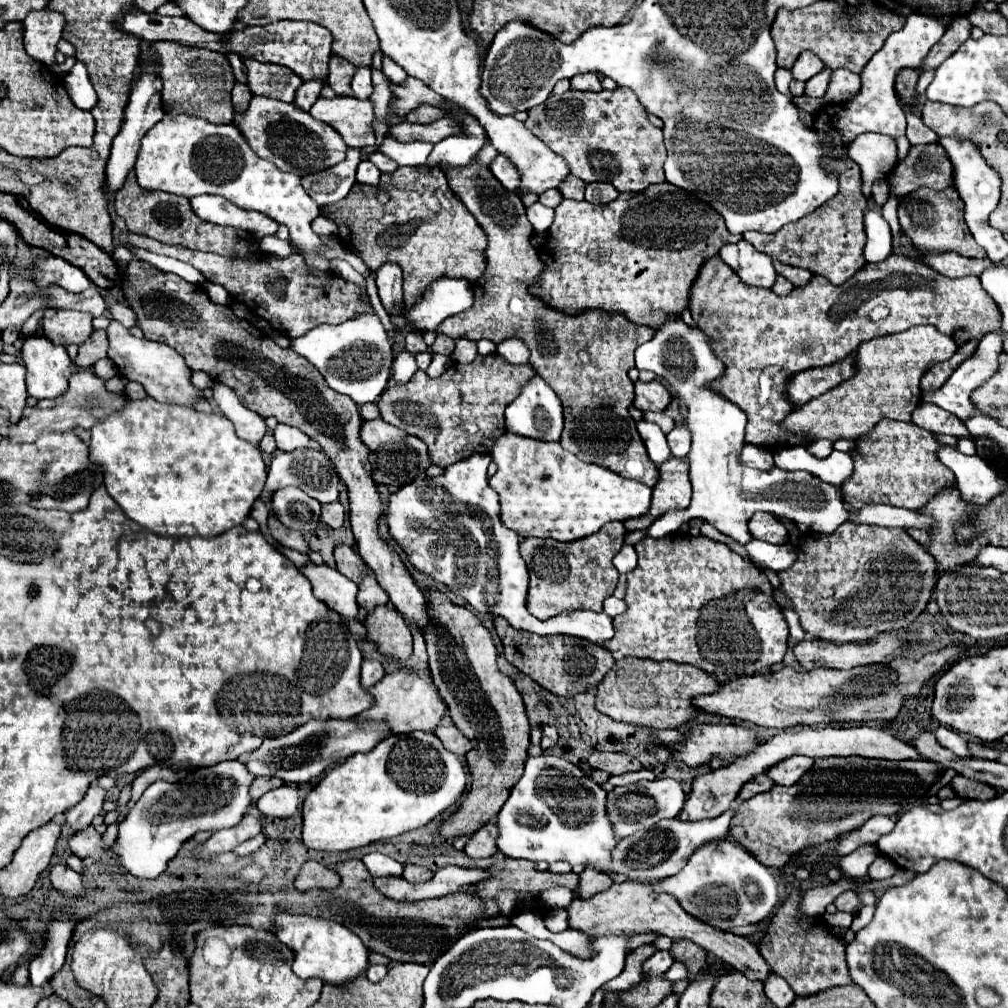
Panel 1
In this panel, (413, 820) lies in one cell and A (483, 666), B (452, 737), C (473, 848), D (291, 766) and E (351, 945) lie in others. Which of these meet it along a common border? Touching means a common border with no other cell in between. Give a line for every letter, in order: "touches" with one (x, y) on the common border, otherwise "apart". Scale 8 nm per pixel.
A: touches (467, 774)
B: touches (445, 747)
C: apart
D: touches (355, 753)
E: apart

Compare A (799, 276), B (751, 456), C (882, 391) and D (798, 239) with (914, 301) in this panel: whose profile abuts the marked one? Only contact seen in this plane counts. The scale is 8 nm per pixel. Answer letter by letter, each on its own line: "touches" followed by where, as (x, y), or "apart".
A: touches (805, 283)
B: touches (761, 446)
C: touches (906, 330)
D: touches (839, 284)

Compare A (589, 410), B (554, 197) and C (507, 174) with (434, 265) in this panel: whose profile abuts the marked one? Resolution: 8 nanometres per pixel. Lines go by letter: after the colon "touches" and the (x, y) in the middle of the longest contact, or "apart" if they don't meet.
A: touches (472, 215)
B: apart
C: apart

